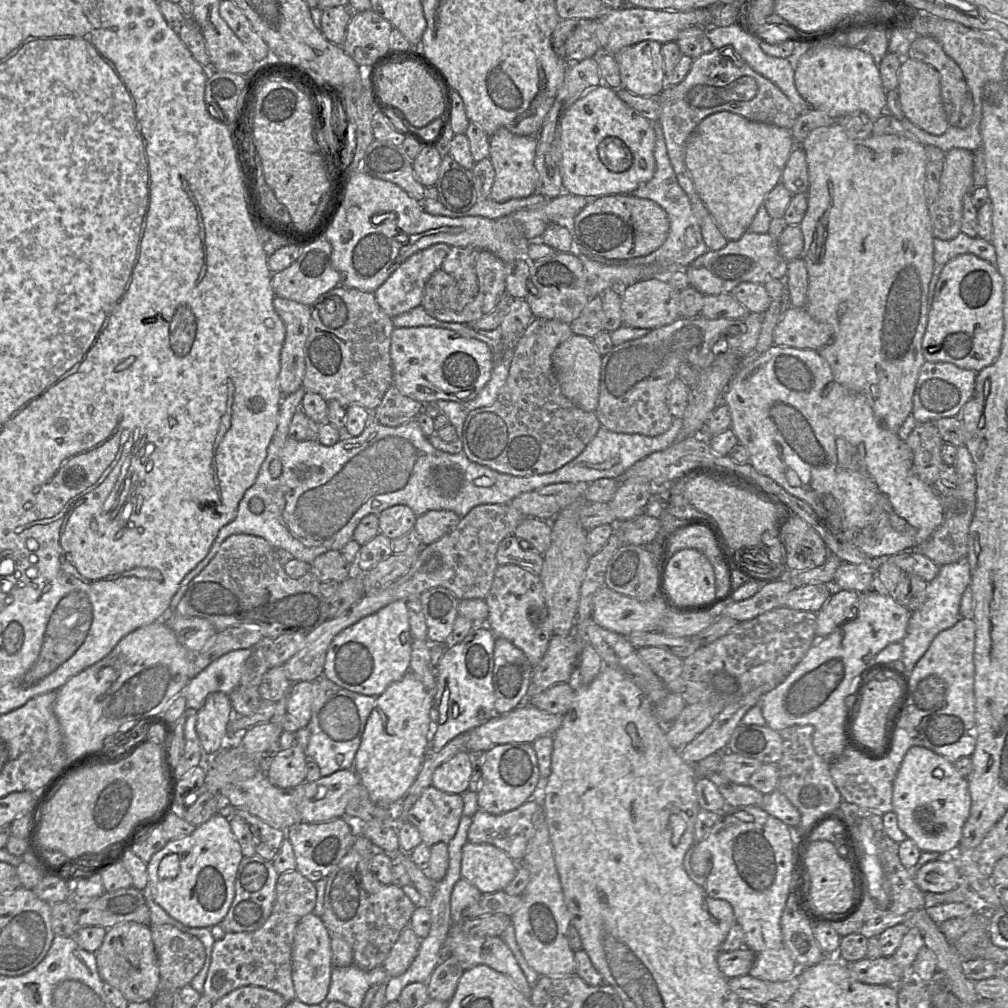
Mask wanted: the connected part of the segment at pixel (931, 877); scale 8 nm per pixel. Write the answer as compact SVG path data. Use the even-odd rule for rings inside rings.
M954 854L922 865L915 873L914 881L924 893L941 894L955 889L961 884L961 876Z

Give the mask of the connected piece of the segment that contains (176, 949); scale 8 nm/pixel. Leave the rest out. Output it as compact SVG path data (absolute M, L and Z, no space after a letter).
M150 925L161 979L181 989L202 969L206 952L194 935L169 925Z

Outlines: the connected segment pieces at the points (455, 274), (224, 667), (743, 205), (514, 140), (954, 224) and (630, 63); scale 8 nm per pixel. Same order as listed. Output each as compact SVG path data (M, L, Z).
M452 246L441 265L455 279L459 291L471 298L479 291L475 265L480 251L475 247Z
M251 648L229 651L191 678L183 691L187 707L198 711L212 692L230 695L239 686L243 666L251 652Z
M720 111L705 117L686 141L685 163L695 189L728 241L740 239L748 230L766 195L781 182L782 172L795 147L790 130Z
M499 128L489 138L489 159L495 170L490 198L496 202L524 198L537 192L538 172L535 167L537 136L516 135L506 128Z
M953 148L945 153L944 168L940 179L940 188L937 199L928 204L934 238L952 240L961 233L963 215L963 198L972 193L974 155L973 152L961 148Z
M658 41L638 42L622 48L614 57L623 88L639 96L658 96L665 88L662 44Z

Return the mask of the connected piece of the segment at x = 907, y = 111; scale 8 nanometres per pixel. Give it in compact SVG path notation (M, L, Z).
M905 58L898 70L897 91L904 116L924 131L939 136L950 126L943 108L940 75L932 66L911 58Z

